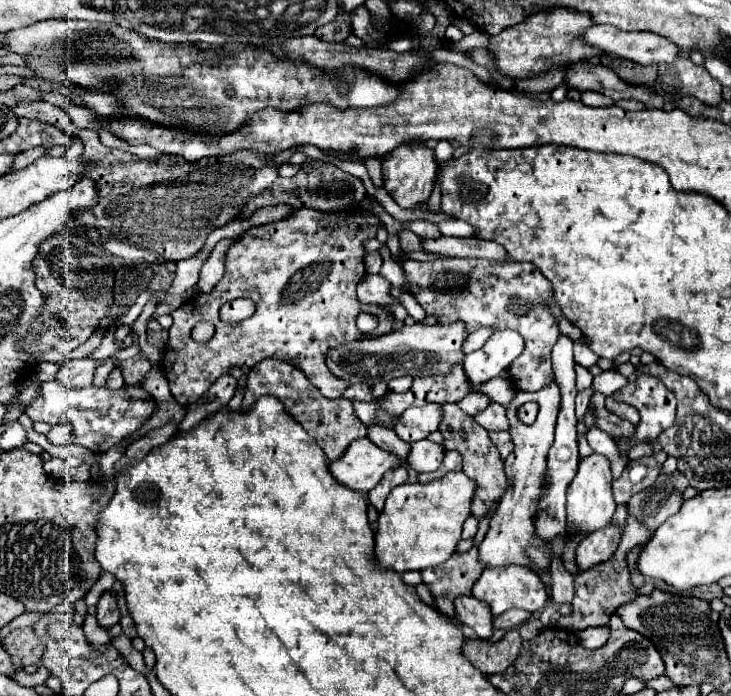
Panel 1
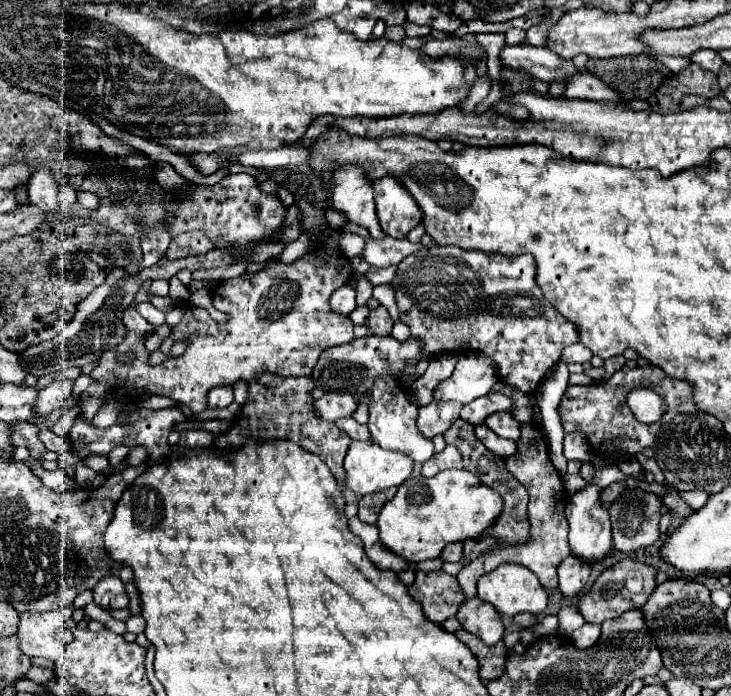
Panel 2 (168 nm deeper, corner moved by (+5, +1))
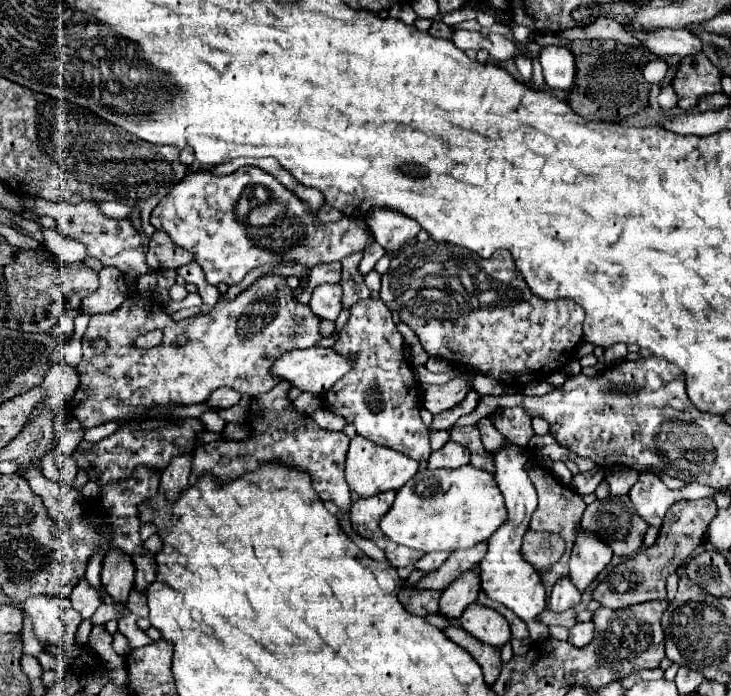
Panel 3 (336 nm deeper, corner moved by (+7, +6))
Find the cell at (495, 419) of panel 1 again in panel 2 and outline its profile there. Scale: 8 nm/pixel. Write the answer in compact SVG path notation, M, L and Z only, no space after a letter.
M500 411L500 413L492 413L488 419L486 419L486 425L500 437L504 439L518 439L520 437L520 423L506 411Z

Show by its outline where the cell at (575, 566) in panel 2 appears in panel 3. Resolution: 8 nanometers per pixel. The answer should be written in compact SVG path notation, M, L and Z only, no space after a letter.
M566 578L566 580L560 580L554 586L554 590L550 594L548 610L552 610L552 612L564 612L564 610L576 606L578 602L580 602L580 592L578 592L578 588L574 588L570 584L570 578Z

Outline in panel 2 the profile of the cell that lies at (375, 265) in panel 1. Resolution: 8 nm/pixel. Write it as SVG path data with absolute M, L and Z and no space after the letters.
M370 267L366 271L366 277L372 281L372 285L380 285L380 283L388 283L394 275L390 269L376 269L376 267Z

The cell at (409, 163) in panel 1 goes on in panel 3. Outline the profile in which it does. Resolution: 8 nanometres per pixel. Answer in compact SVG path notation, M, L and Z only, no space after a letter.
M382 208L368 212L366 224L370 226L374 240L386 252L392 252L392 254L396 254L406 242L416 238L416 234L422 230L416 224L416 220L410 220L408 216L402 216L400 212L386 212Z

